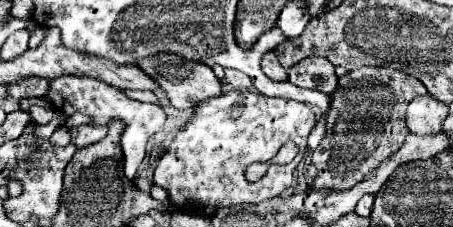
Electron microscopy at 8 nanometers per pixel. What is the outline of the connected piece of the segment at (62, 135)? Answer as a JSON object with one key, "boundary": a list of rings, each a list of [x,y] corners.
{"boundary":[[[59,126],[53,136],[51,136],[51,142],[55,142],[57,146],[67,146],[71,142],[71,132],[67,126]]]}

